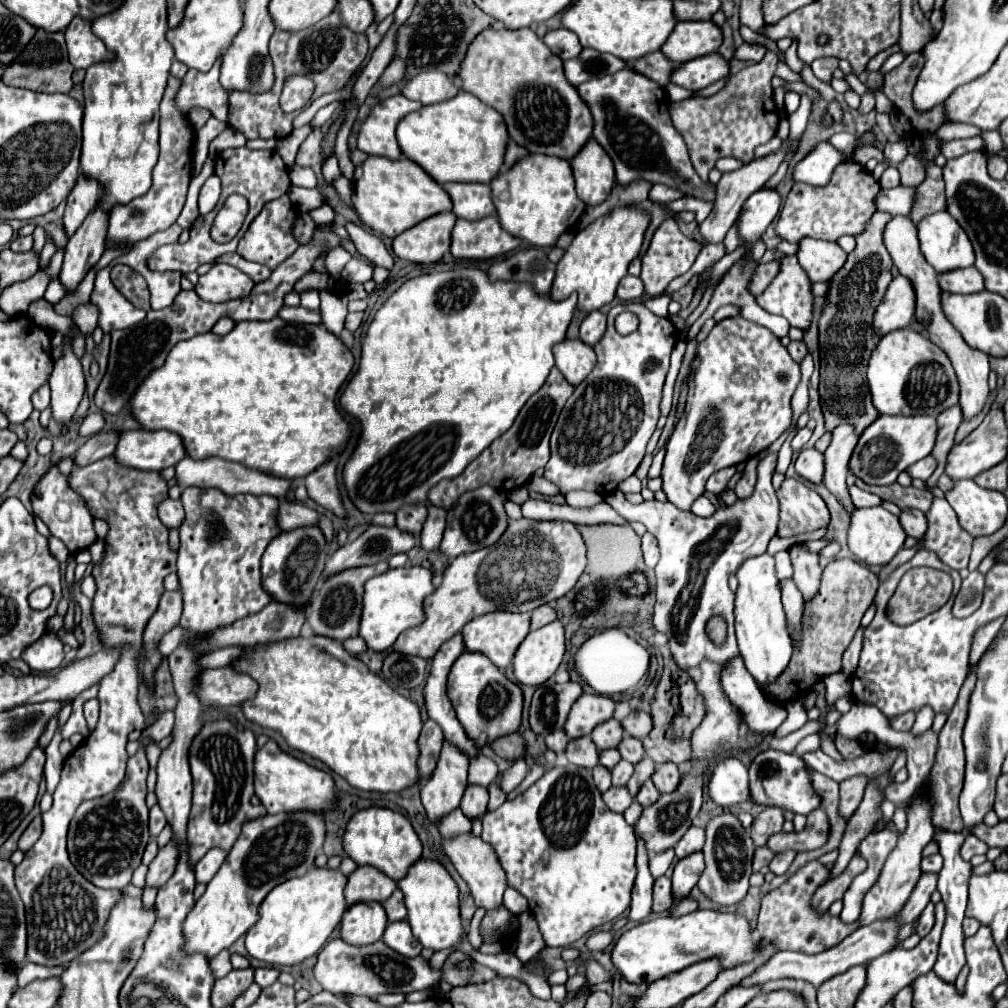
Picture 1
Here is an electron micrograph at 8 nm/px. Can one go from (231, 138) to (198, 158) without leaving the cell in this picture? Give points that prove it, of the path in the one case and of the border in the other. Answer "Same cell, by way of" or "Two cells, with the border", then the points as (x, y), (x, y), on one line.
Two cells, with the border (208, 154), (208, 149), (211, 145), (211, 142), (215, 138), (217, 138), (219, 134), (222, 134), (223, 130), (225, 130), (225, 128), (228, 125)

